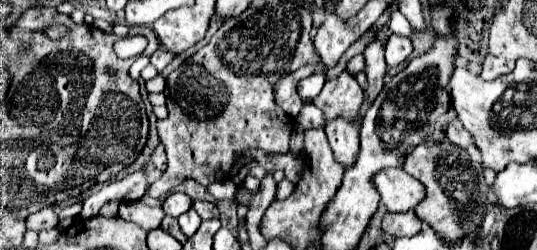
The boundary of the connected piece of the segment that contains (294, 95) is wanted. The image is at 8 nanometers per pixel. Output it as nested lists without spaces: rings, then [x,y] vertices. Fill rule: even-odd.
[[[306,65],[306,67],[300,67],[298,71],[290,73],[290,75],[282,75],[280,81],[276,83],[276,103],[280,105],[288,115],[296,117],[300,113],[300,105],[302,105],[302,99],[296,91],[296,85],[300,79],[312,75],[316,71],[314,65]]]

